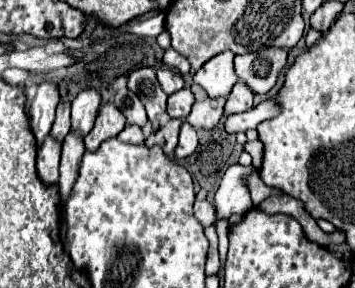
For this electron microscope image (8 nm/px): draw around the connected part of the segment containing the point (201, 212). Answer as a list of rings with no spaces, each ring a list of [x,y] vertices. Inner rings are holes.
[[[196,200],[194,203],[194,217],[196,217],[204,227],[216,223],[216,211],[214,211],[214,205],[208,203],[207,200]]]

